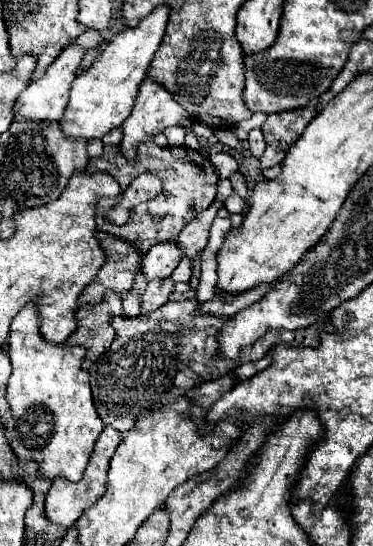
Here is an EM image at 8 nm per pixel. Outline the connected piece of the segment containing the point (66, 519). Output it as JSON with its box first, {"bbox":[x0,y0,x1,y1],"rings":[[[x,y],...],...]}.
{"bbox":[46,426,122,528],"rings":[[[104,426],[100,438],[96,440],[96,446],[94,446],[94,452],[90,456],[90,462],[84,470],[84,476],[80,482],[70,482],[66,478],[56,478],[52,482],[52,488],[48,490],[48,496],[46,496],[46,516],[56,522],[56,524],[62,524],[64,528],[70,528],[78,518],[80,514],[90,508],[104,492],[106,492],[106,474],[108,474],[108,464],[110,464],[110,458],[114,456],[118,444],[122,440],[122,434],[112,428],[112,426]]]}

